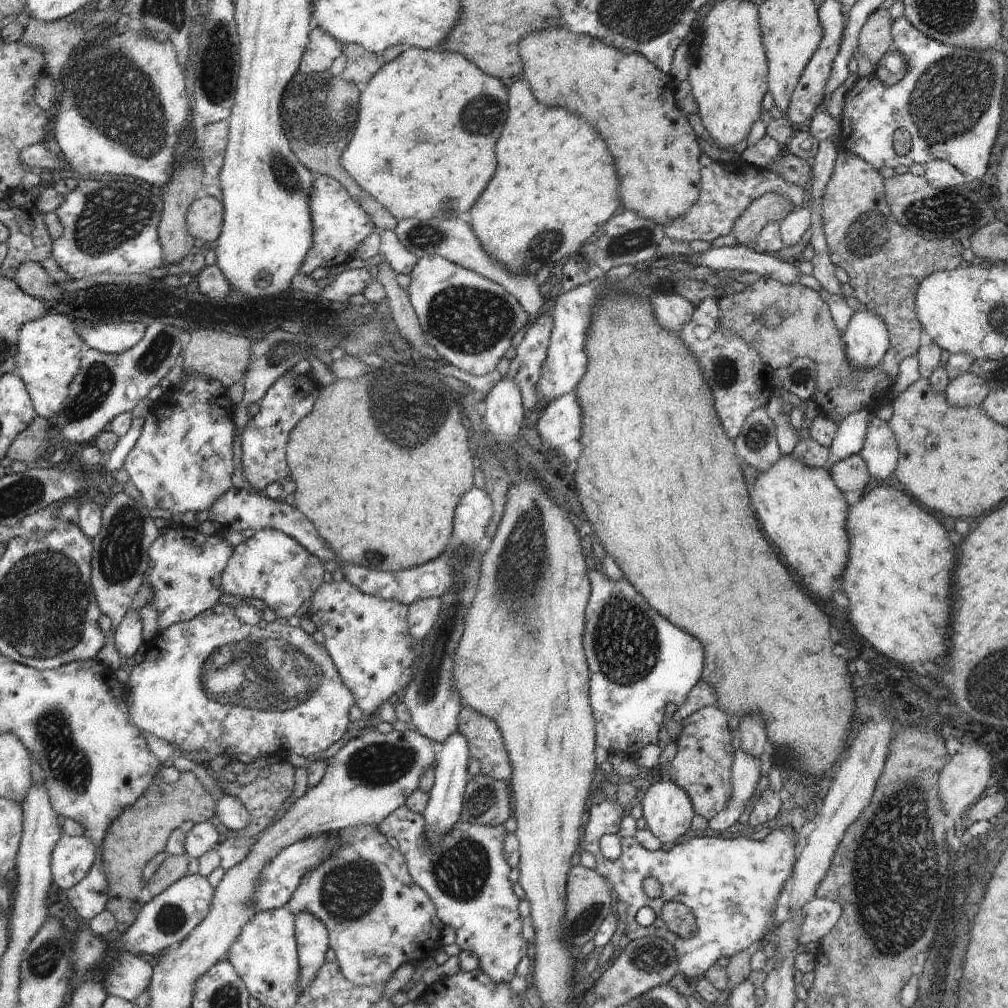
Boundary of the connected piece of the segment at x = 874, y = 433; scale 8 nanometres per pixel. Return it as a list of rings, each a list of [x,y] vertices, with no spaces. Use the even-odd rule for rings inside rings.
[[[876,416],[868,423],[865,433],[859,455],[866,462],[870,477],[890,480],[896,470],[899,450],[889,423]]]

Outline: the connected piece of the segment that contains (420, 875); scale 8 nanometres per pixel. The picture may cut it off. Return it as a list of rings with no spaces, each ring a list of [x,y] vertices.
[[[406,804],[399,806],[379,825],[388,839],[398,840],[412,880],[428,895],[436,916],[454,928],[455,943],[479,960],[479,968],[495,983],[508,984],[517,975],[520,961],[532,952],[531,944],[522,938],[522,918],[518,913],[520,900],[508,879],[511,866],[504,858],[505,836],[502,825],[496,827],[458,821],[448,834],[432,845],[425,838],[422,814],[412,812]]]

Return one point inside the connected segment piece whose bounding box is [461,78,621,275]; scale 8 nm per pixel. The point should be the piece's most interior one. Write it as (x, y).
(554, 185)

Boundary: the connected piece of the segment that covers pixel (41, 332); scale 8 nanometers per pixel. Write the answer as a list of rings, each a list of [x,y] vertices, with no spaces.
[[[46,314],[22,325],[18,335],[15,372],[24,381],[37,416],[51,419],[62,412],[81,363],[81,350],[86,345],[74,321],[60,314]]]

